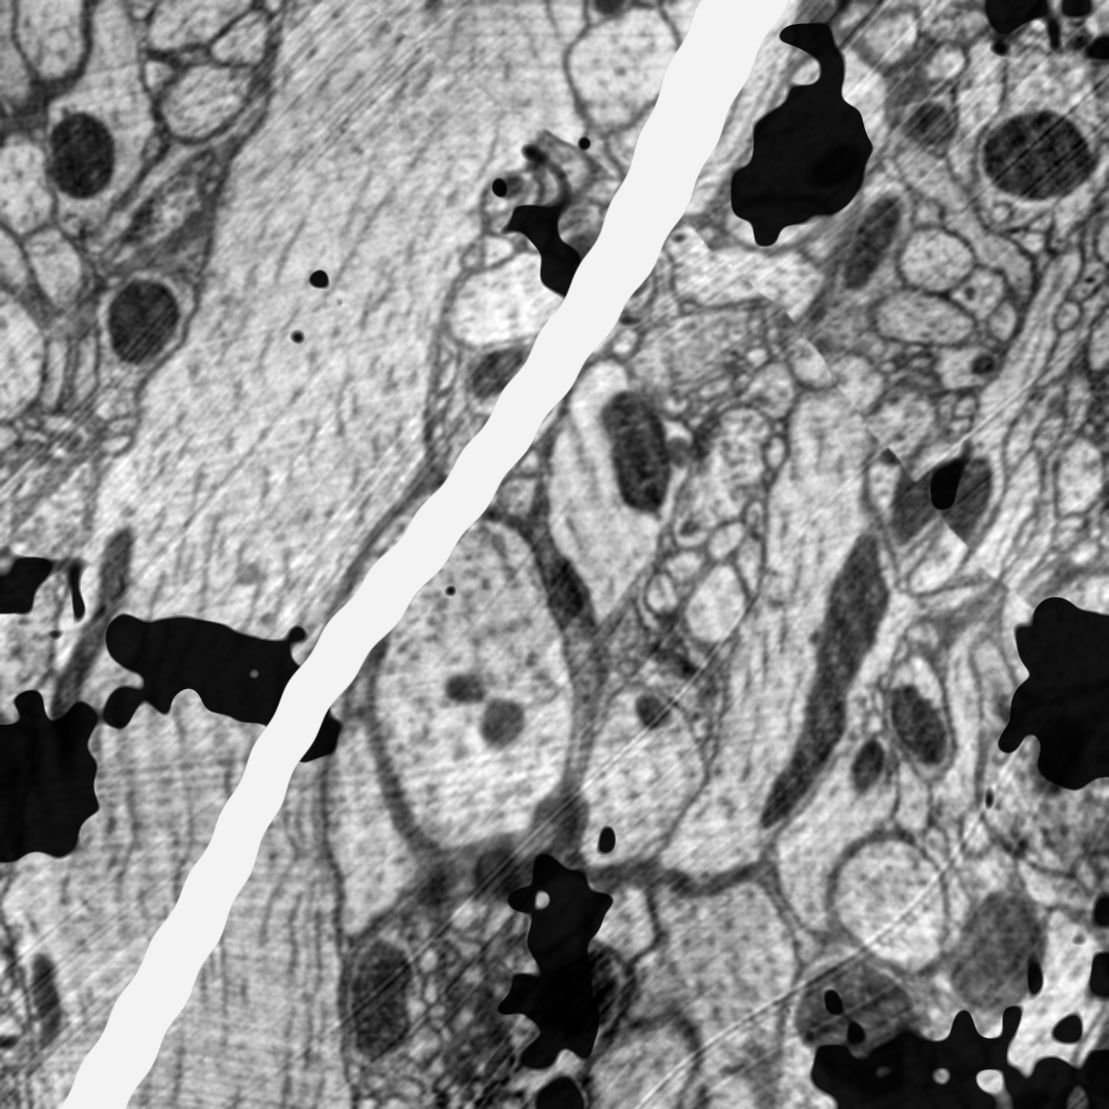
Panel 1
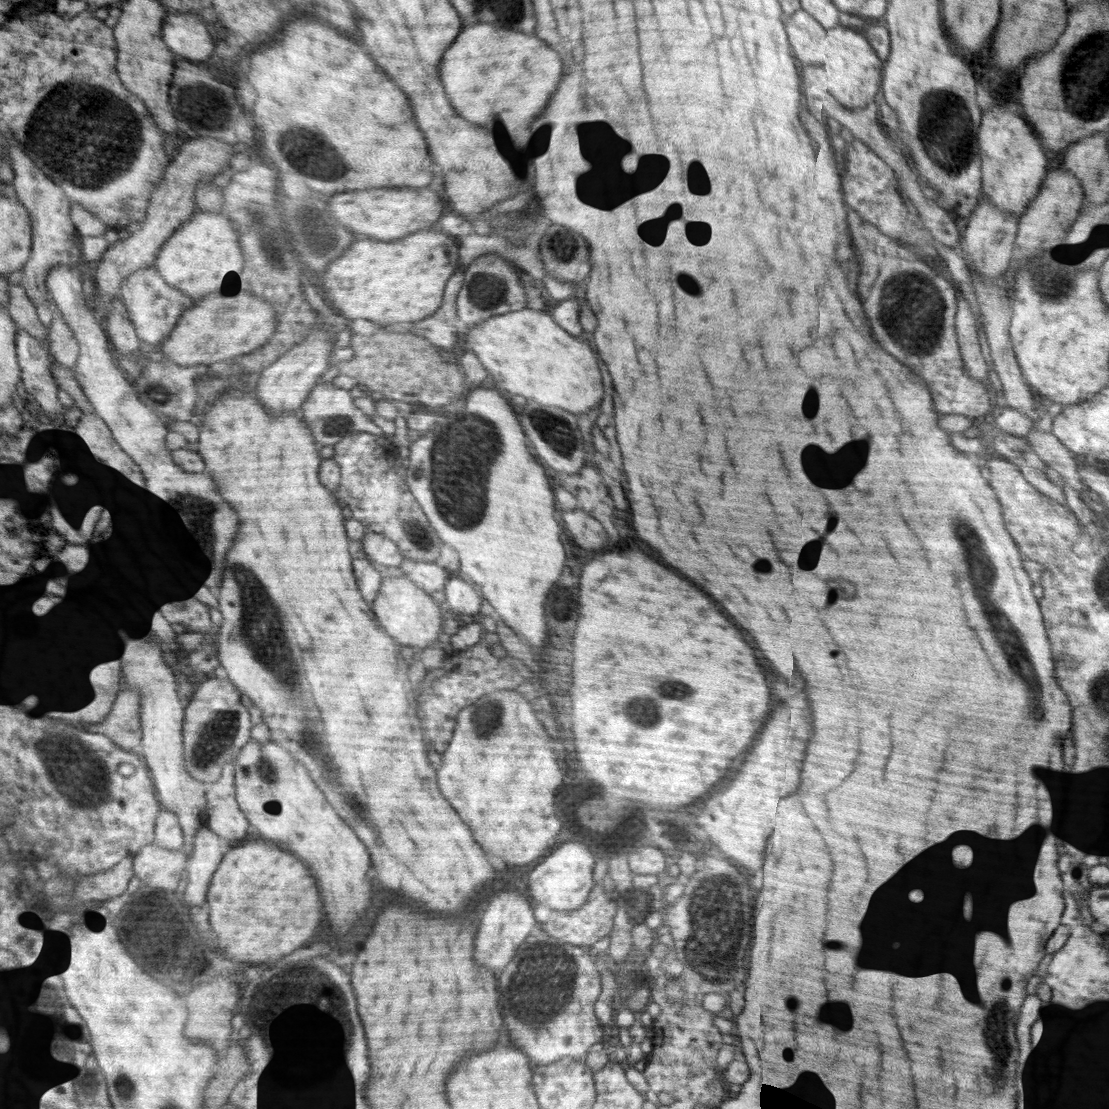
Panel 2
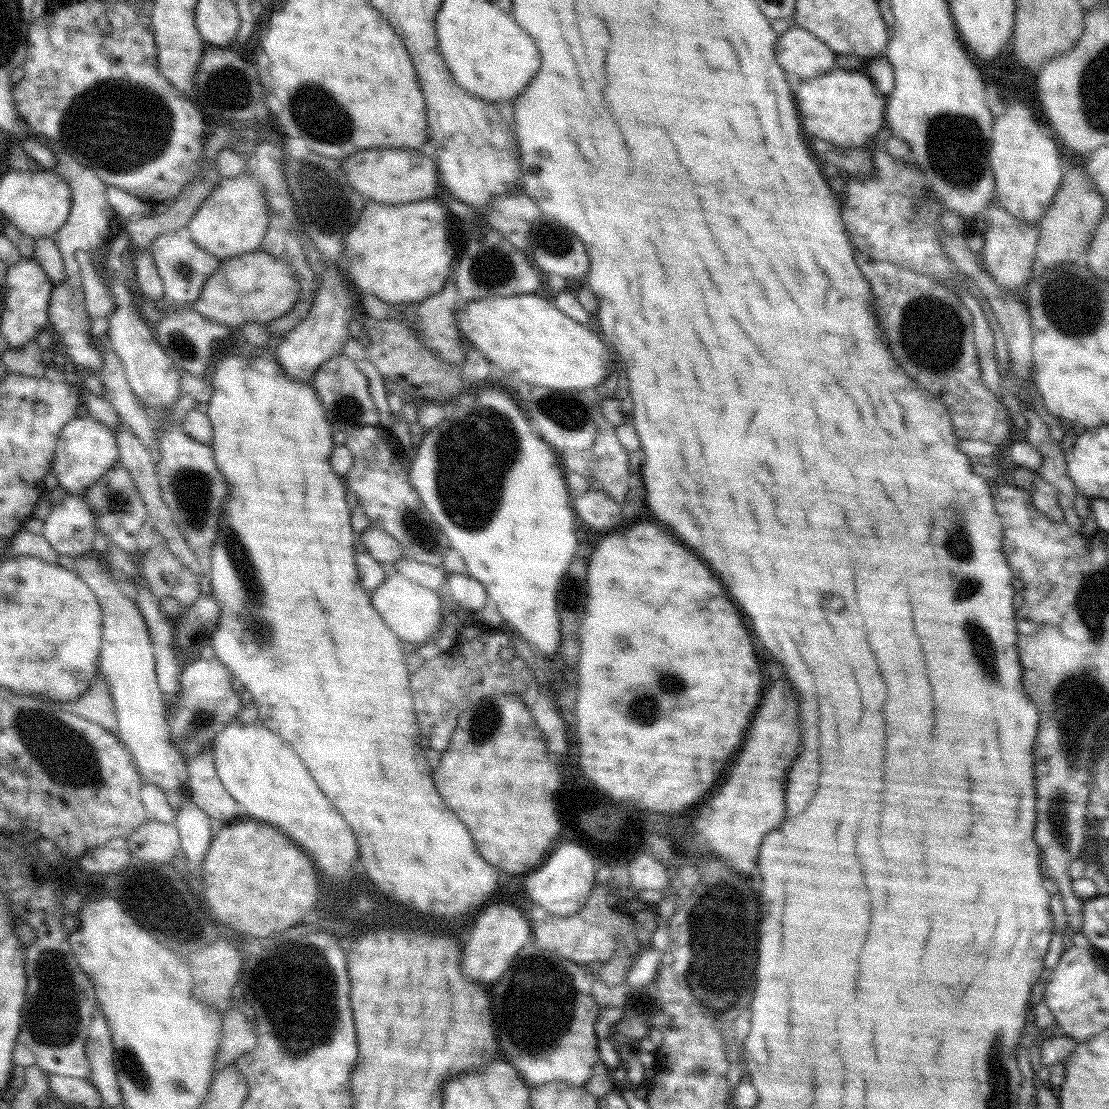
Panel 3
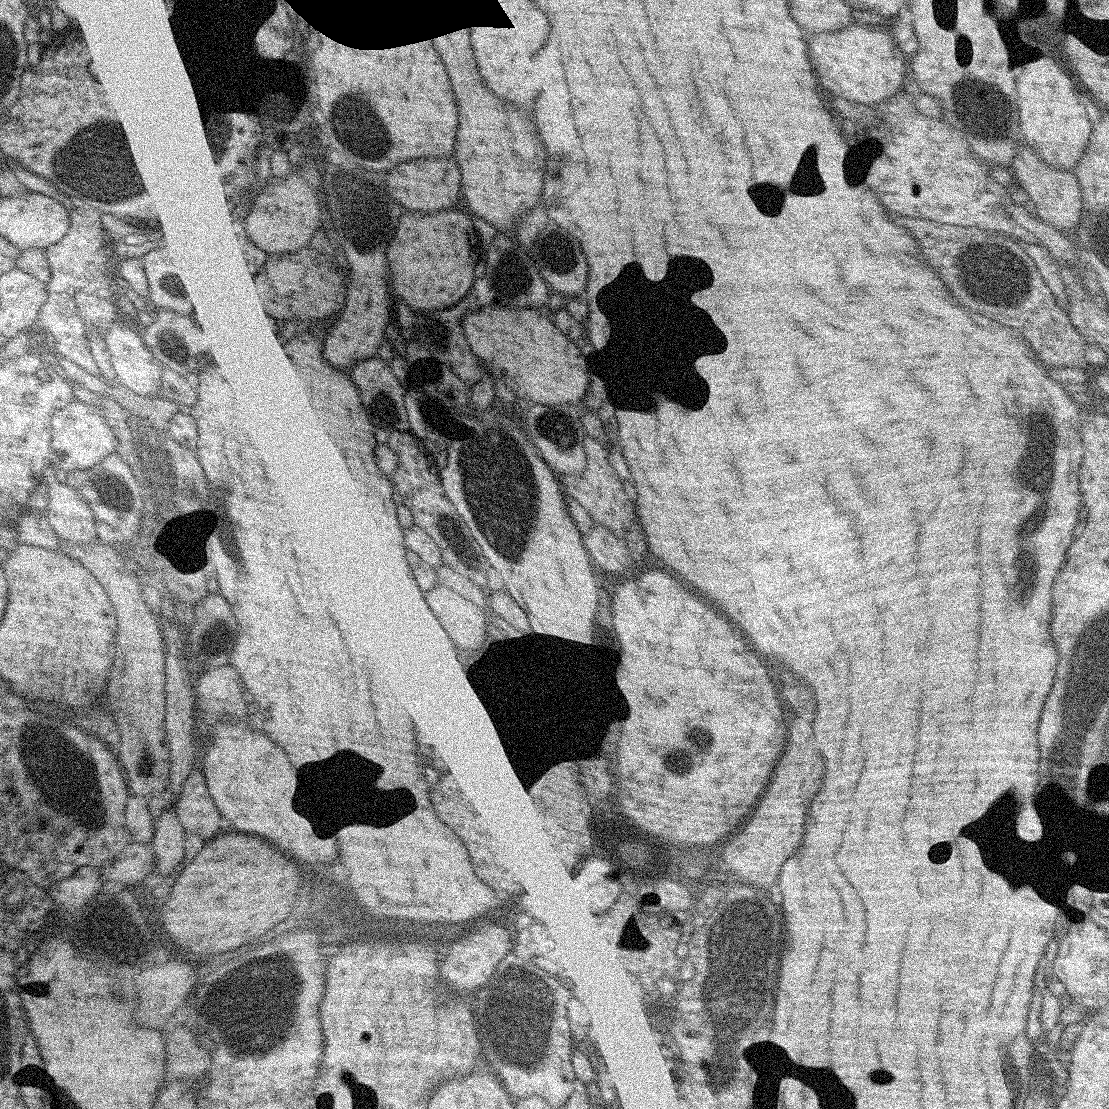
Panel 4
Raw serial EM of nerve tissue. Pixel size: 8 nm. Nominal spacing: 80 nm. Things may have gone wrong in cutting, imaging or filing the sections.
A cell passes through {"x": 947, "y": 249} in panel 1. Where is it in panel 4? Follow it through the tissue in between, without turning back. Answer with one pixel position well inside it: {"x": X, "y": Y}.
{"x": 287, "y": 213}

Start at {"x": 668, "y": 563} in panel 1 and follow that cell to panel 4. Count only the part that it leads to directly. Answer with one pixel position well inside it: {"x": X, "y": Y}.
{"x": 460, "y": 584}

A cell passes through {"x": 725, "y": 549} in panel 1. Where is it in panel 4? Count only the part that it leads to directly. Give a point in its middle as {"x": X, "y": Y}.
{"x": 421, "y": 543}

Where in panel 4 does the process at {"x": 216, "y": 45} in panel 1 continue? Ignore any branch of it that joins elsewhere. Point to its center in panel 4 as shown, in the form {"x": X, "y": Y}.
{"x": 815, "y": 7}

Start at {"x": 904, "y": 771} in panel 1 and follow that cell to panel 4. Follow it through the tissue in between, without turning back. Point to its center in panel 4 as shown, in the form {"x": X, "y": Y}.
{"x": 192, "y": 804}

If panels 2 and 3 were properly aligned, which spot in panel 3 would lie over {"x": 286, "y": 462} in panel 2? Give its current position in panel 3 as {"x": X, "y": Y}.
{"x": 296, "y": 444}

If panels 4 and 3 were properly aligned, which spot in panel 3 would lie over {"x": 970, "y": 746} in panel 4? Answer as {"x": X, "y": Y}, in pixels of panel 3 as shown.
{"x": 963, "y": 779}

